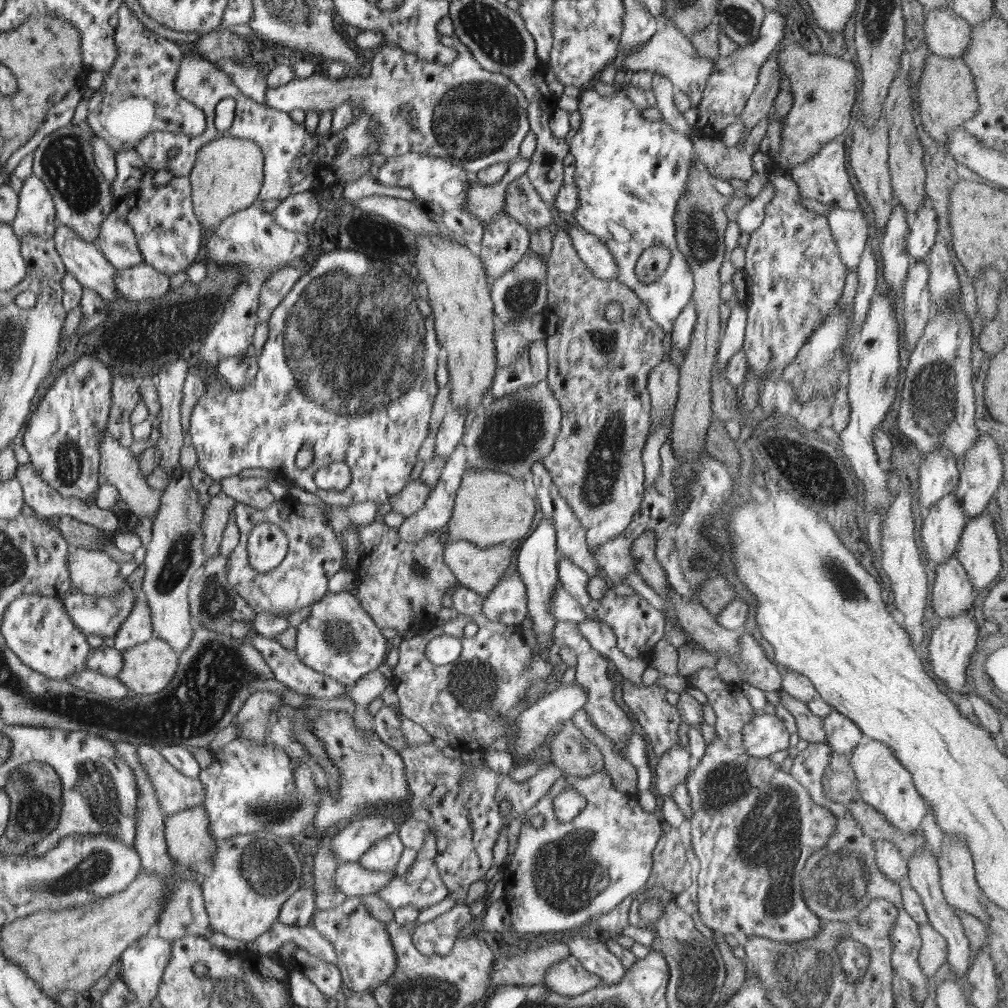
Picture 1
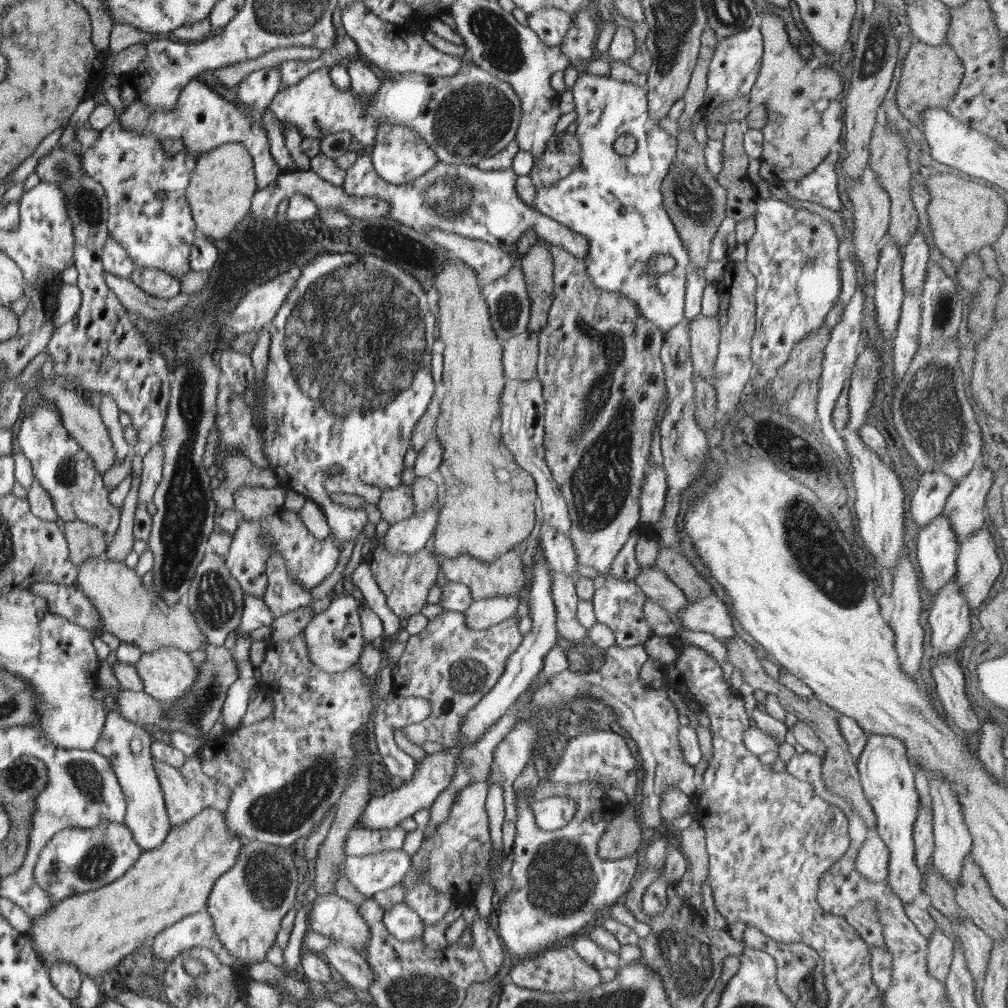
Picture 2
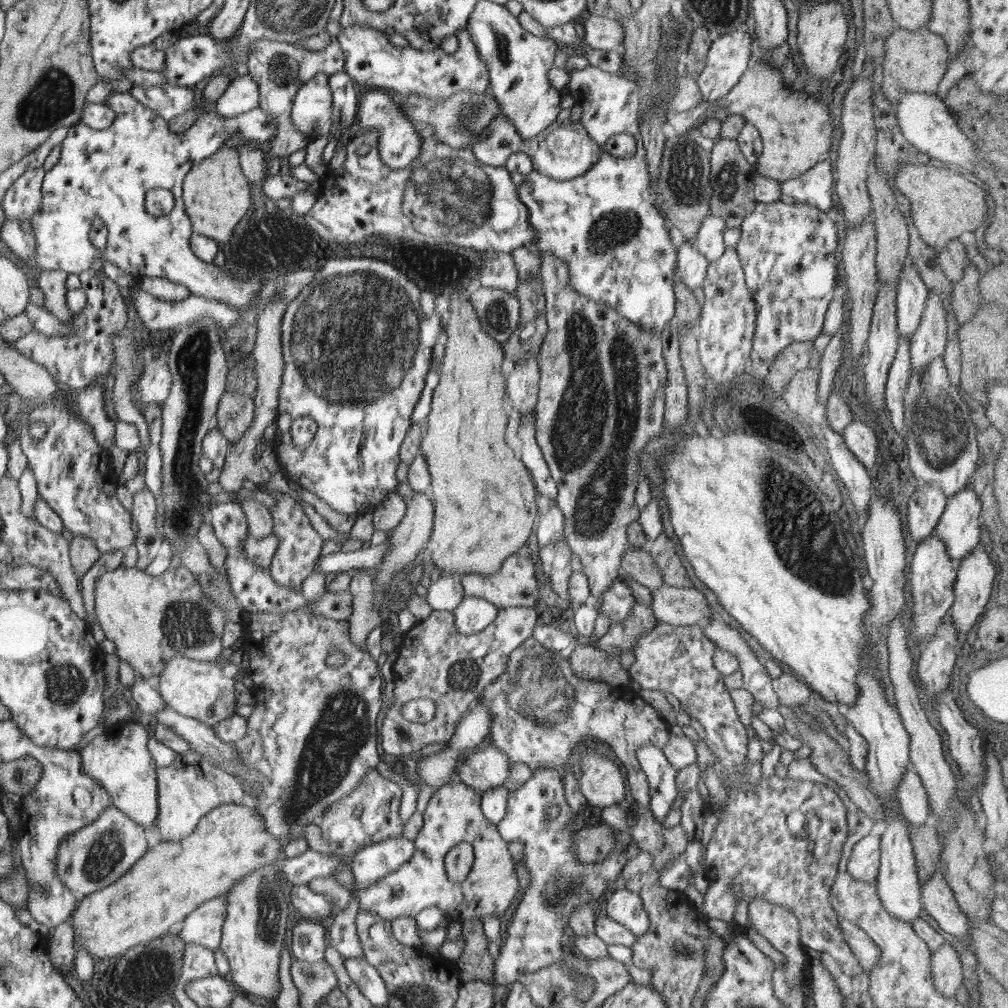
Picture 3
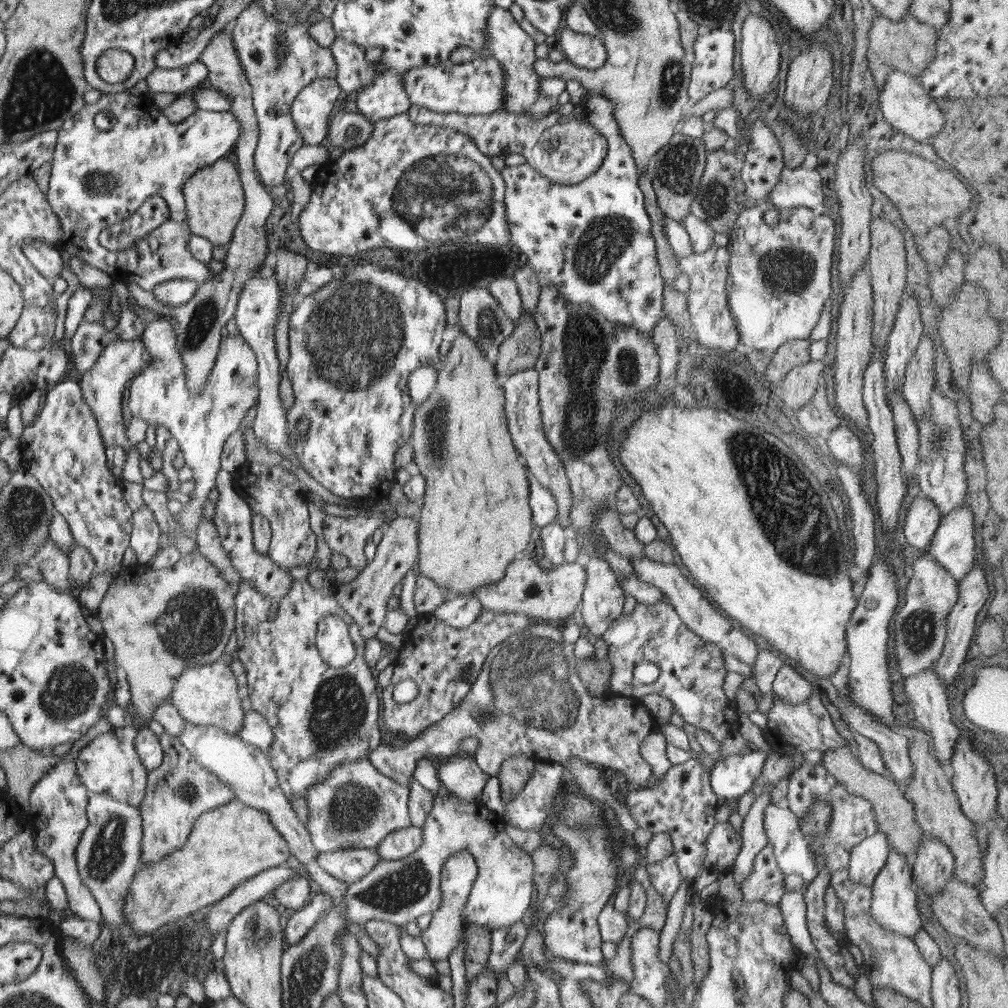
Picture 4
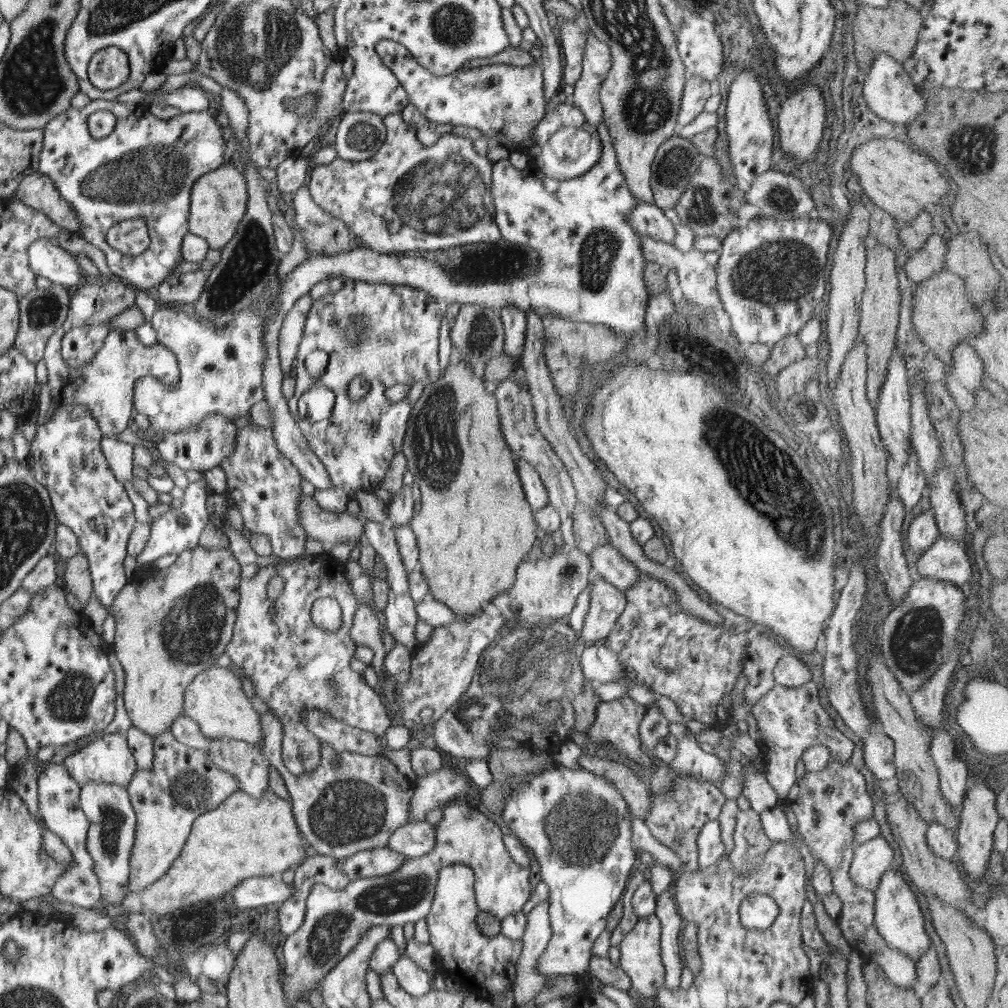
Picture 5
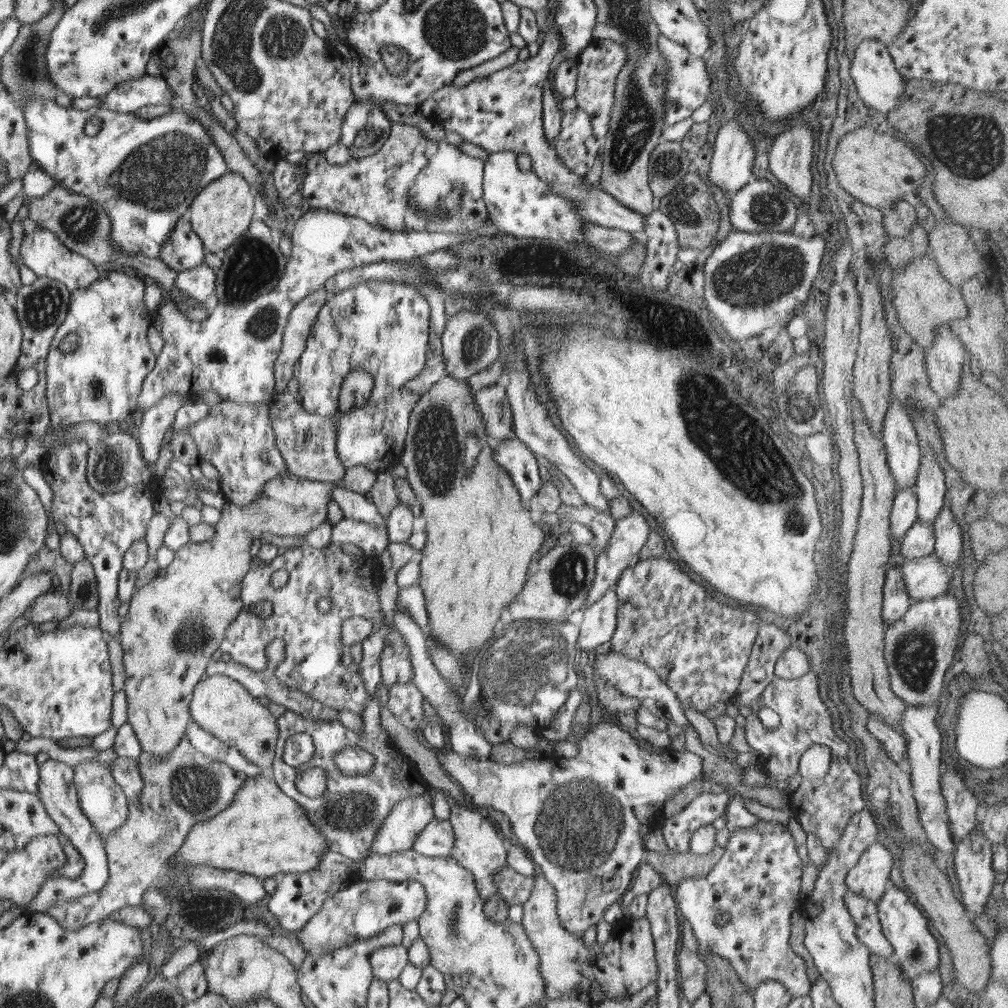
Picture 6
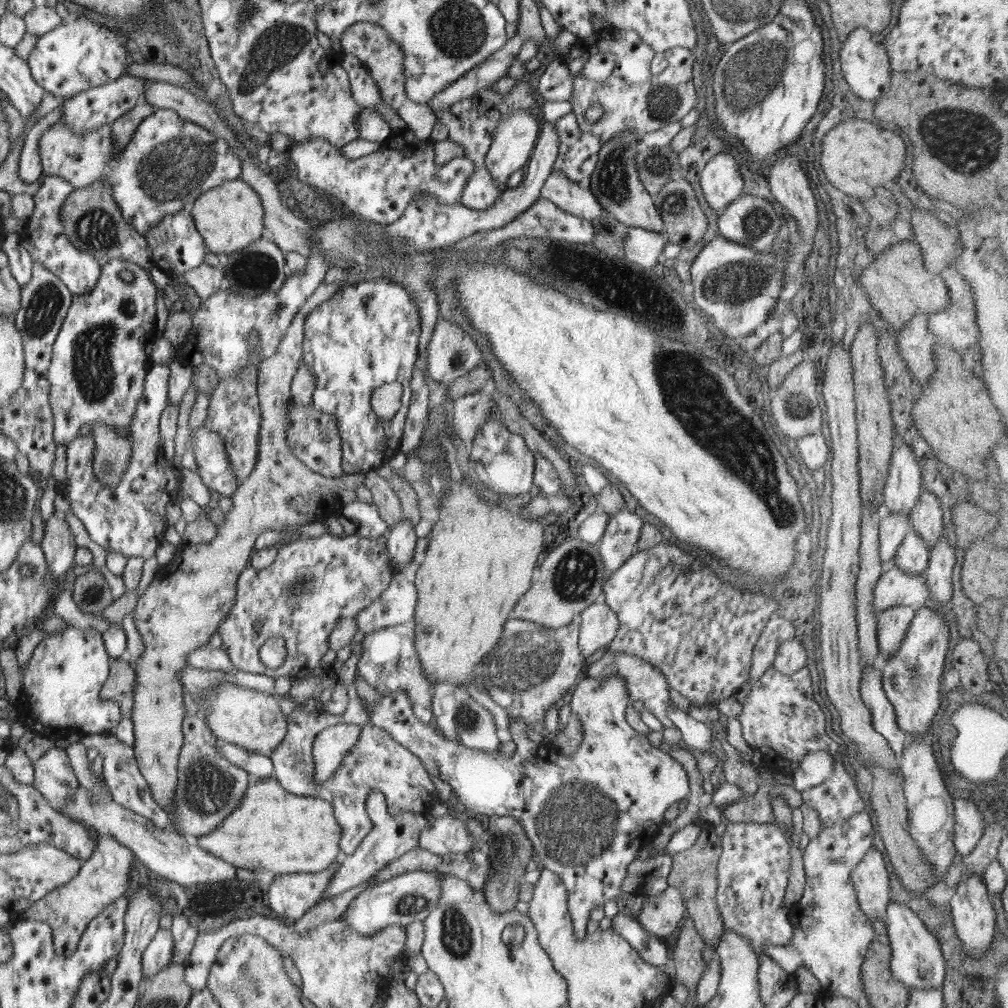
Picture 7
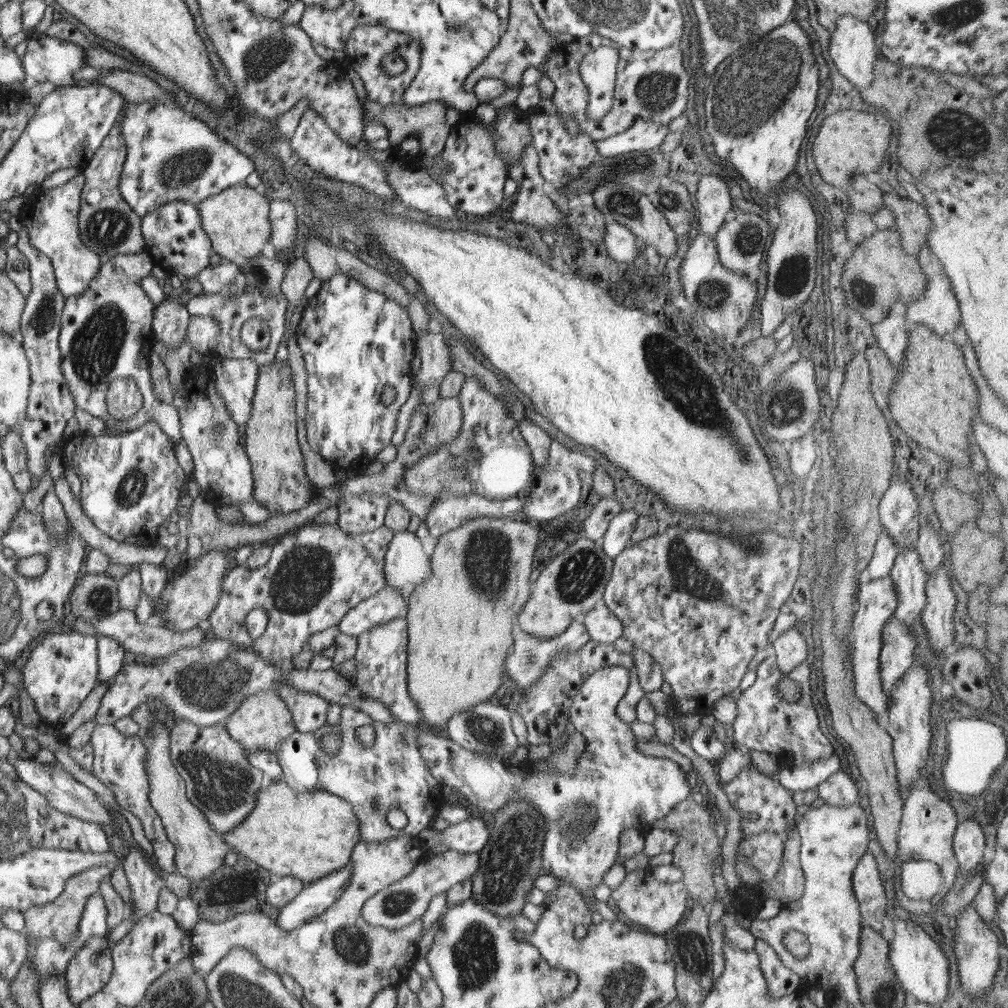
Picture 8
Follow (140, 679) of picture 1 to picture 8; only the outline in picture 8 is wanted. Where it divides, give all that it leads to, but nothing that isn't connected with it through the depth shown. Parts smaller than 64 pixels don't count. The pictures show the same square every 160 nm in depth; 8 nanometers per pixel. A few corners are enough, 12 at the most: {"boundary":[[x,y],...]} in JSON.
{"boundary":[[273,690],[250,694],[223,724],[232,739],[274,753],[296,732]]}

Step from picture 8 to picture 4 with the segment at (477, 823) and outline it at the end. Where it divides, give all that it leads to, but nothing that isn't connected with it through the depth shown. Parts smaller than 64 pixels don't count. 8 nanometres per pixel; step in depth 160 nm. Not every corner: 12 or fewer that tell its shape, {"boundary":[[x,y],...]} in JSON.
{"boundary":[[421,827],[387,834],[375,851],[382,861],[400,860],[422,844]]}

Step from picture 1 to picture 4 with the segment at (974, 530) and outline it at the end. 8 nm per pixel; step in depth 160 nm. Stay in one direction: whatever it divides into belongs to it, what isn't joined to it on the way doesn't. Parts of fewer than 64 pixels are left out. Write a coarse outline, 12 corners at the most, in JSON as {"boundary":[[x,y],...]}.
{"boundary":[[980,566],[958,581],[945,645],[932,670],[950,684],[988,600]]}

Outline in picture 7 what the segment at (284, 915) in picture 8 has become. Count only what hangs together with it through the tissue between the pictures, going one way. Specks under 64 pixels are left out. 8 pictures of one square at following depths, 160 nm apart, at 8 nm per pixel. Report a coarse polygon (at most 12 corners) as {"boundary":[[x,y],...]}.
{"boundary":[[369,795],[371,832],[341,865],[321,902],[416,848],[429,815],[390,816]]}

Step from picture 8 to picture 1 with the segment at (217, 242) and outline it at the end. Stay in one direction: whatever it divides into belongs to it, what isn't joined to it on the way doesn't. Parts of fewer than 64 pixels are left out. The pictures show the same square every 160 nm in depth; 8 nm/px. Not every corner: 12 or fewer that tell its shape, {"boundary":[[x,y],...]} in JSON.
{"boundary":[[221,136],[189,174],[208,230],[248,209],[266,158],[254,141]]}

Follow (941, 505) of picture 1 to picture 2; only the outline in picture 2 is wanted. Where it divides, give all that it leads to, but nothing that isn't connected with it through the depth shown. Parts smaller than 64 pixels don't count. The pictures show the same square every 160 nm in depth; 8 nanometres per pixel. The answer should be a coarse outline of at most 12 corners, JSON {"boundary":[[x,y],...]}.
{"boundary":[[944,514],[916,541],[922,584],[934,596],[957,574],[959,542]]}

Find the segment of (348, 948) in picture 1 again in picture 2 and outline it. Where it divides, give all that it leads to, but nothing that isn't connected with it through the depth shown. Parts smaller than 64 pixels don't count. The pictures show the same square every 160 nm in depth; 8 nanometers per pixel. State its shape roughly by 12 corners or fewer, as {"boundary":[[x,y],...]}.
{"boundary":[[318,896],[309,929],[362,953],[370,931],[358,906]]}

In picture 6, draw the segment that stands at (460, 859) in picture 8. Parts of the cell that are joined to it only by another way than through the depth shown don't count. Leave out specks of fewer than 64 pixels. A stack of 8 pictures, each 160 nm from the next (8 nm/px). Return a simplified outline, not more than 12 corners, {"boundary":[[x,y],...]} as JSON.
{"boundary":[[414,879],[358,880],[324,899],[301,928],[306,955],[418,920]]}

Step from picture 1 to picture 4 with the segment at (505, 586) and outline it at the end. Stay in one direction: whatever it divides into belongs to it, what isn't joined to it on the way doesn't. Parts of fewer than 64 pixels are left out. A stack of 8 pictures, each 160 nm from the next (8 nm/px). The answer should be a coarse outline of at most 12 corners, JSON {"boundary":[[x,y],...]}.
{"boundary":[[474,594],[451,595],[431,614],[452,628],[479,619],[481,602]]}

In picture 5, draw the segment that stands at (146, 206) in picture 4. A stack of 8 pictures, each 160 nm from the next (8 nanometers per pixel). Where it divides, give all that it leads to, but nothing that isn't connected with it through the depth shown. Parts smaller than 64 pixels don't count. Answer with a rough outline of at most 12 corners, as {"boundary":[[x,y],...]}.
{"boundary":[[146,220],[114,224],[105,239],[136,258],[151,244]]}

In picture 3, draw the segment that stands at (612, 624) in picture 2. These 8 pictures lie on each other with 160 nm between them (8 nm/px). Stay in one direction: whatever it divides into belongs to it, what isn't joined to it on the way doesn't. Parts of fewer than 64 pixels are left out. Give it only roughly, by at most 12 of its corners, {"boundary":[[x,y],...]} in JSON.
{"boundary":[[616,577],[601,594],[599,612],[619,624],[635,603],[629,584]]}

